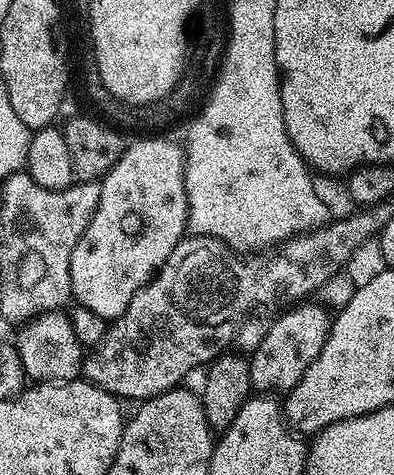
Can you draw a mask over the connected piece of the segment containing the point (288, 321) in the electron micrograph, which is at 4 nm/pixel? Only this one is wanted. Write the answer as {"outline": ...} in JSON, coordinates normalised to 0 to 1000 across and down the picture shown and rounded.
{"outline":[[[759,636],[698,663],[685,682],[685,693],[665,707],[665,718],[645,733],[645,743],[632,743],[635,762],[635,815],[655,829],[723,829],[739,817],[749,817],[772,796],[772,779],[802,762],[812,737],[822,737],[822,720],[838,701],[840,659],[827,659],[807,640],[797,636]]]}

